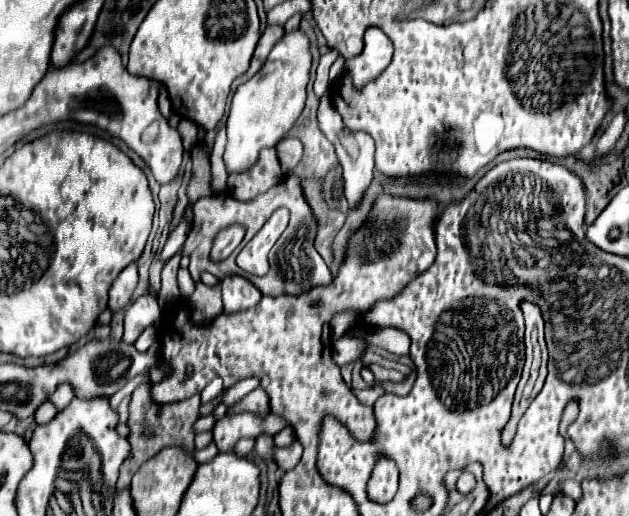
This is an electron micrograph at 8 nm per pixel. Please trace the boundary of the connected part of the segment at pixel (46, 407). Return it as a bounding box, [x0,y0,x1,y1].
[35,401,57,423]

